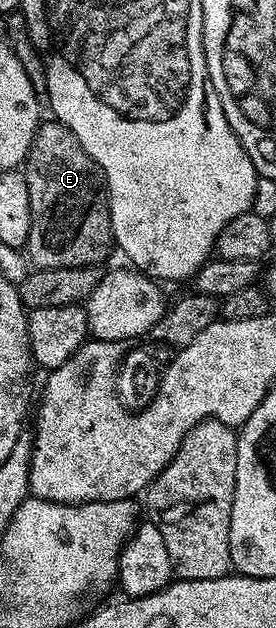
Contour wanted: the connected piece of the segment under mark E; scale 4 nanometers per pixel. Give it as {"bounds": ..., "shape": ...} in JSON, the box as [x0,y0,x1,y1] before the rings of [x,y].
{"bounds":[21,119,115,269],"shape":[[[47,119],[35,132],[21,172],[29,187],[31,230],[26,256],[35,269],[99,267],[115,245],[107,178],[85,147],[60,121]]]}

